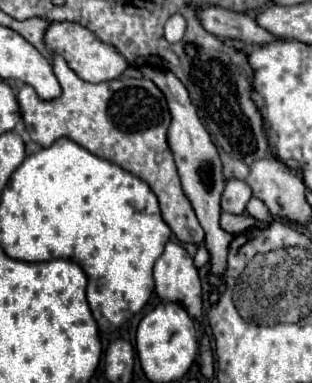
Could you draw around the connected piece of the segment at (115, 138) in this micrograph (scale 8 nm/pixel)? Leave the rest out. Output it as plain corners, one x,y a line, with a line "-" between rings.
54,55
52,65
62,85
62,95
58,99
40,101
30,85
22,85
18,91
22,119
32,141
42,147
50,147
56,139
68,137
90,153
112,161
132,175
144,179
158,197
162,217
170,225
172,233
180,241
200,243
204,239
204,231
190,201
182,193
174,157
168,145
168,127
172,117
164,93
150,79
122,77
104,83
88,83
80,79
60,55

